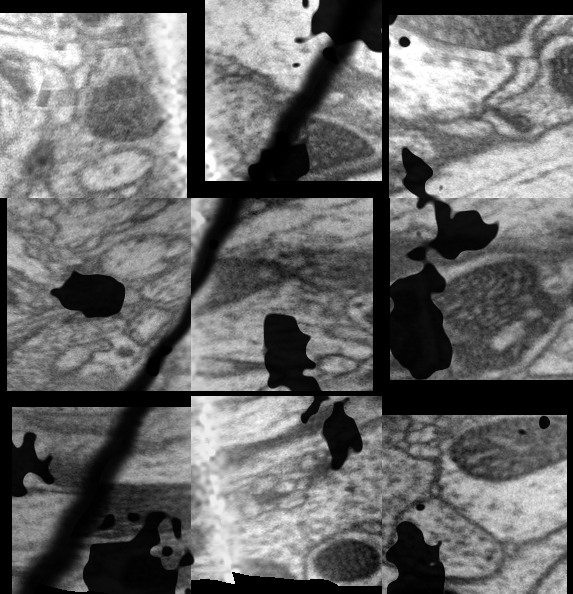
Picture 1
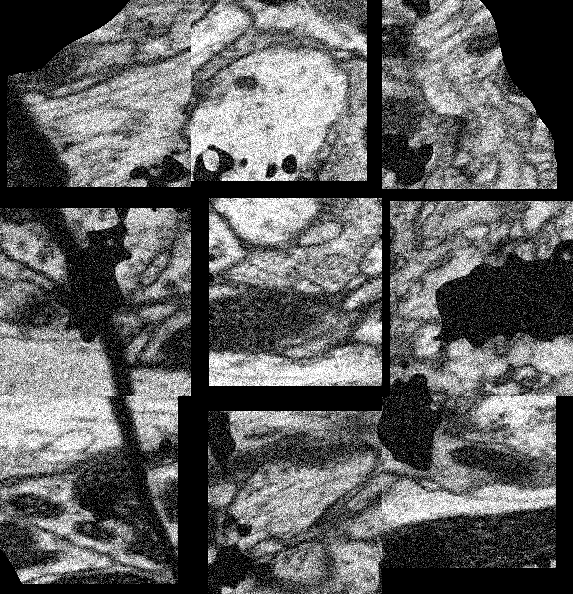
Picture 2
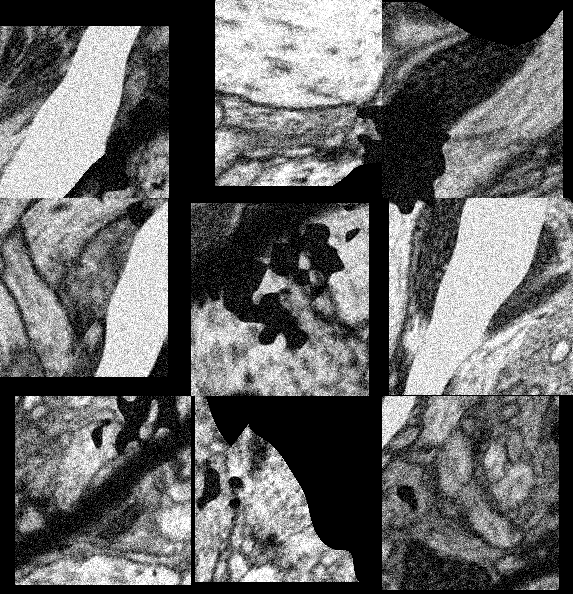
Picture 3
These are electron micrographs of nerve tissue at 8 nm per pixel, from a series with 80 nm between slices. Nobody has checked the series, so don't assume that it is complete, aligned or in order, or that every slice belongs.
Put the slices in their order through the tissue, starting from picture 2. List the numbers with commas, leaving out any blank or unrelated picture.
2, 1, 3

